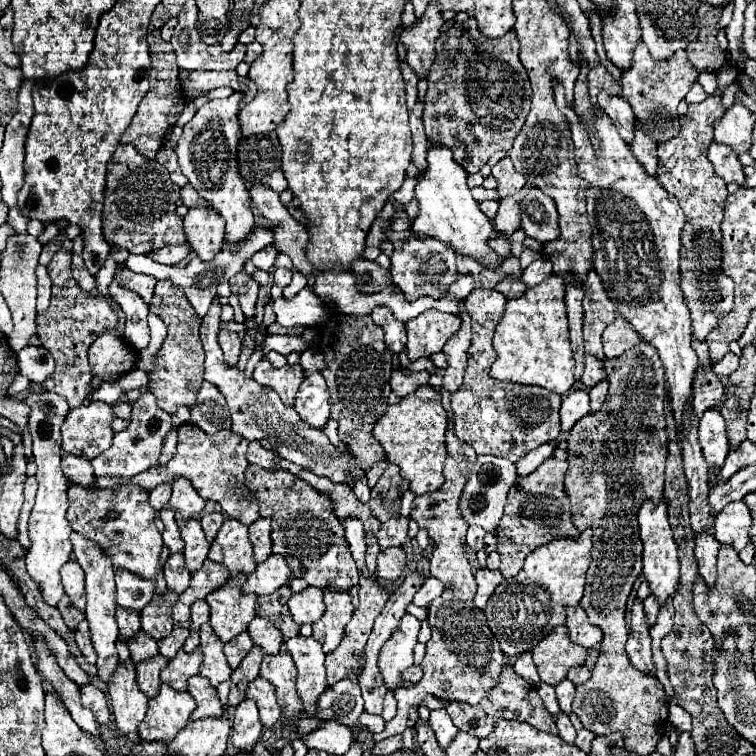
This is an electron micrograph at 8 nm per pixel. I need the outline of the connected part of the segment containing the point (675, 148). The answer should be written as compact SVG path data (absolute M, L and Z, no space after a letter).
M716 90L704 102L688 106L688 114L680 118L680 134L676 140L658 146L658 180L668 190L668 194L676 196L680 208L688 216L682 230L682 292L686 296L686 304L692 312L692 332L696 340L706 340L708 332L718 324L718 320L734 306L734 282L722 272L718 272L718 242L722 240L720 224L724 216L724 202L728 196L726 182L716 176L710 160L706 158L706 148L712 142L712 124L722 118L726 108L722 106L722 96Z

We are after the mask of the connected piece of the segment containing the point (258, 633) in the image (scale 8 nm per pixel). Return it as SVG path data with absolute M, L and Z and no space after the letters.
M254 618L248 624L248 634L256 646L264 648L266 654L276 654L280 650L282 634L268 618Z

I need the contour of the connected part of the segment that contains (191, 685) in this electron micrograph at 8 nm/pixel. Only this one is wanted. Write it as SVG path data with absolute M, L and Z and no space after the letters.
M192 676L188 680L188 692L196 700L196 708L192 712L192 720L208 718L208 716L222 716L222 704L218 700L216 688L204 676Z

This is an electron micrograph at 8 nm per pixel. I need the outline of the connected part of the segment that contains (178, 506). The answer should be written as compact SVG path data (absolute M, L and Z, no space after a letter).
M176 478L172 482L170 506L176 510L176 520L178 522L194 518L198 512L202 512L204 504L206 504L206 500L196 494L194 486L186 478Z

